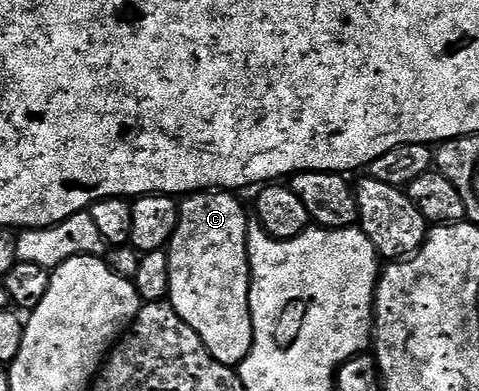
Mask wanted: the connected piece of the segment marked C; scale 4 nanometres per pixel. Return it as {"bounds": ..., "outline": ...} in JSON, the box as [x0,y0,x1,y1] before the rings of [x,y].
{"bounds":[166,190,253,366],"outline":[[[231,190],[192,192],[178,201],[179,221],[166,249],[169,258],[169,302],[177,314],[205,342],[209,354],[225,366],[242,364],[253,346],[253,318],[251,317],[251,263],[247,253],[249,212],[243,209],[236,193]]]}

